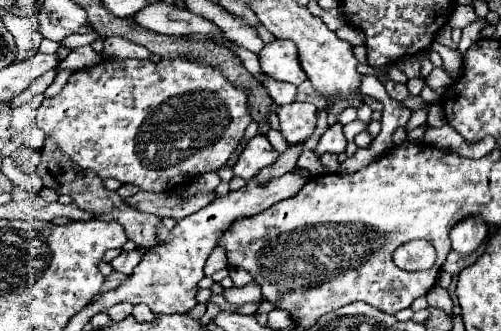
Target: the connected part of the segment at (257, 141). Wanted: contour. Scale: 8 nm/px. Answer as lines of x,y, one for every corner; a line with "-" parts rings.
258,134
248,142
244,152
240,154
240,158
238,158
236,166
234,166
234,174
244,178
244,180
250,180
262,168
274,164
276,158
278,158
278,152
272,148
272,144
266,140
266,136

